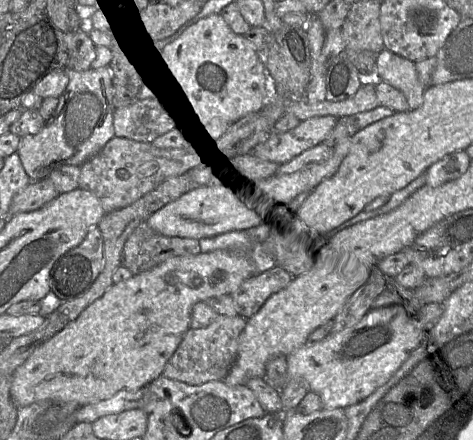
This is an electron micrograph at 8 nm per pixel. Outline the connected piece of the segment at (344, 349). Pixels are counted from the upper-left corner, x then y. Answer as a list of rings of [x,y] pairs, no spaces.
[[[390,311],[366,316],[320,341],[308,342],[287,356],[288,379],[304,379],[309,391],[320,396],[323,408],[344,409],[385,384],[421,346],[428,333],[429,324],[417,313]]]

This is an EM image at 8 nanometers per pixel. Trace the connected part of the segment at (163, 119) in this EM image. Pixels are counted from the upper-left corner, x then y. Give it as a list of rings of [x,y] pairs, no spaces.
[[[157,97],[137,99],[115,108],[113,127],[116,137],[138,142],[153,142],[177,122],[159,104]]]

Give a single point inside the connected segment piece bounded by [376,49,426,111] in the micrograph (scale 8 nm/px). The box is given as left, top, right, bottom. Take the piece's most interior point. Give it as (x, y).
(400, 72)

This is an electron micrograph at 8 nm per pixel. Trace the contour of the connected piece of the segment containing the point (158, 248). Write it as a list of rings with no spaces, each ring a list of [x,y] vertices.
[[[142,222],[125,242],[121,265],[136,275],[170,258],[200,253],[203,252],[197,239],[164,236]]]

